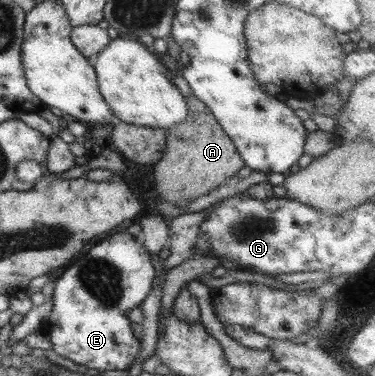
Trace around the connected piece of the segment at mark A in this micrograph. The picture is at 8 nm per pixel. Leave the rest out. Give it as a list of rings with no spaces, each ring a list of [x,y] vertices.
[[[194,95],[186,96],[186,103],[189,109],[188,117],[167,130],[168,138],[165,143],[164,155],[151,165],[154,181],[152,181],[150,195],[162,203],[170,203],[174,206],[184,206],[196,198],[210,194],[212,190],[226,184],[231,177],[237,175],[245,167],[244,160],[238,153],[234,142],[216,121],[212,111]]]

